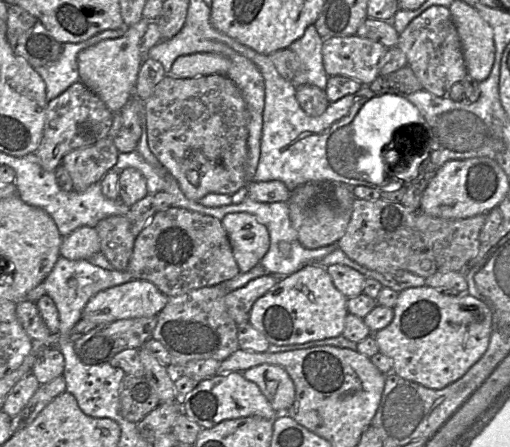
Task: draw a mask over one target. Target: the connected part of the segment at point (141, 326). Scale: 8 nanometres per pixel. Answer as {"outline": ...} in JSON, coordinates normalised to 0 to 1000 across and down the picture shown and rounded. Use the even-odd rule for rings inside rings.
{"outline":[[[308,707],[239,714],[188,729],[145,765],[155,803],[171,817],[216,810],[245,781],[275,781],[298,756]]]}

